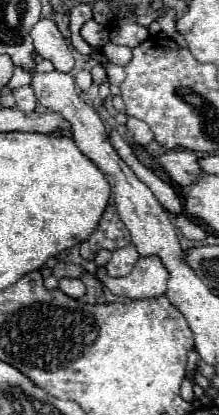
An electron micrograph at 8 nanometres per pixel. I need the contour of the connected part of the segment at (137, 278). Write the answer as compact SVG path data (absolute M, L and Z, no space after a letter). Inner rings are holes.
M151 255L151 257L139 257L133 271L125 277L111 279L103 269L99 269L97 277L115 295L121 295L127 299L147 299L147 297L159 297L165 293L169 273L161 263L161 259Z

